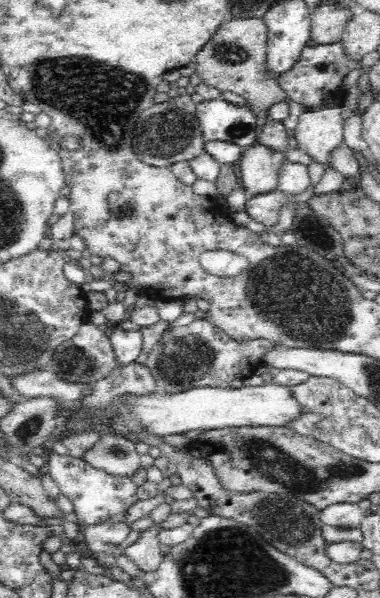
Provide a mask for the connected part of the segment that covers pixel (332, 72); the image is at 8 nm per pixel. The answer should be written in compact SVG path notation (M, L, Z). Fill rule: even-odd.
M341 41L326 45L315 44L304 47L298 63L288 73L278 75L277 82L284 89L290 101L302 104L306 109L318 110L337 105L334 95L342 89L344 77L352 69L358 69L358 67L361 67L360 61L348 56L346 46Z

